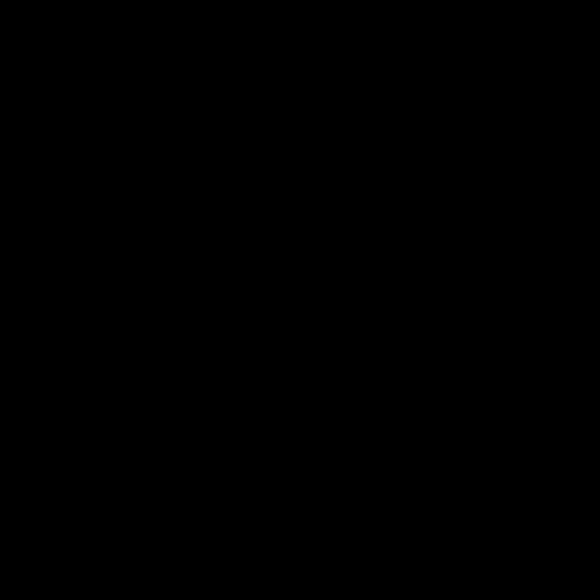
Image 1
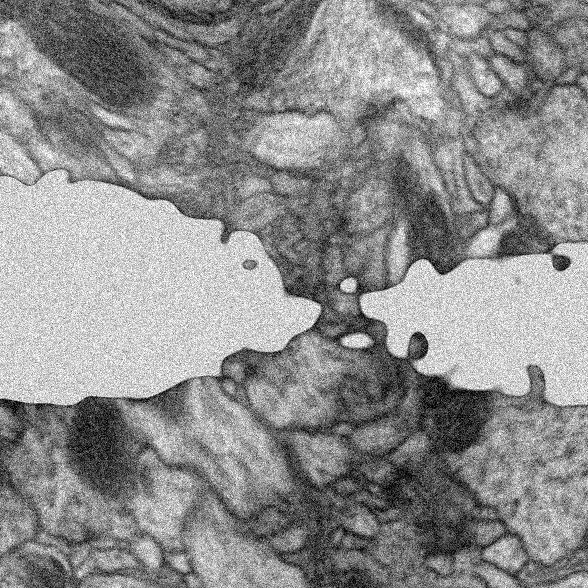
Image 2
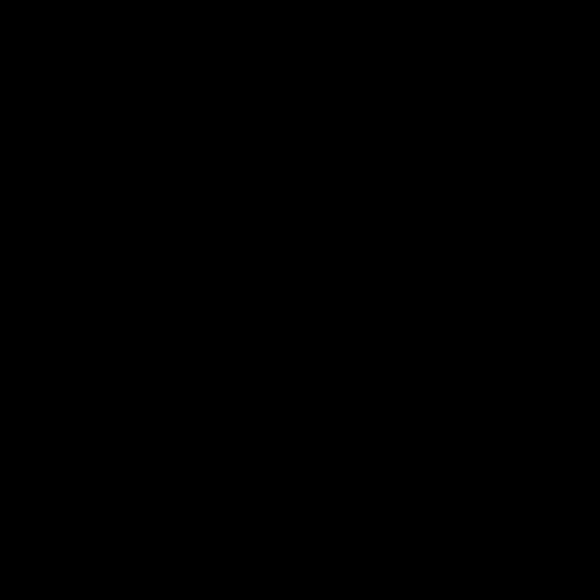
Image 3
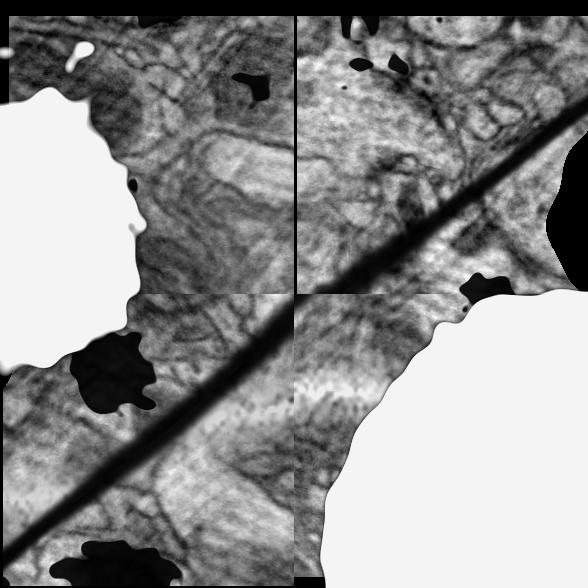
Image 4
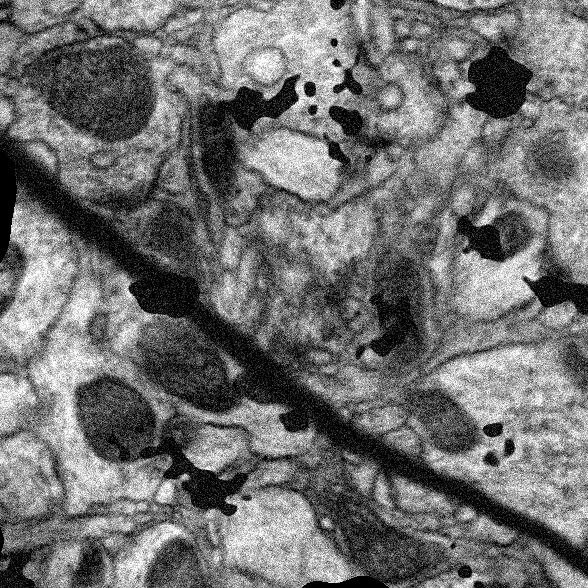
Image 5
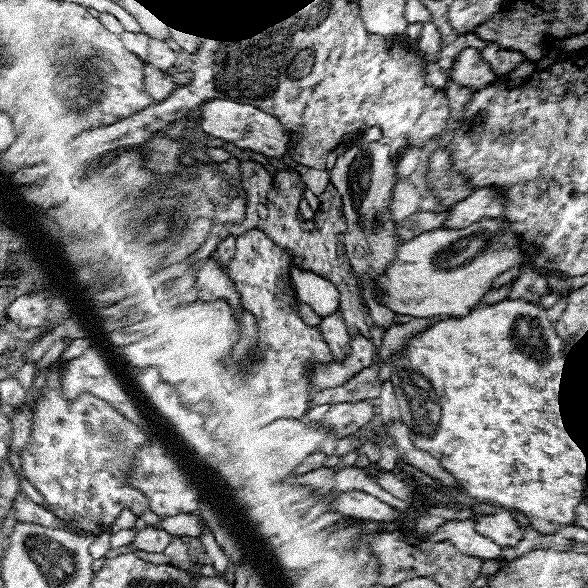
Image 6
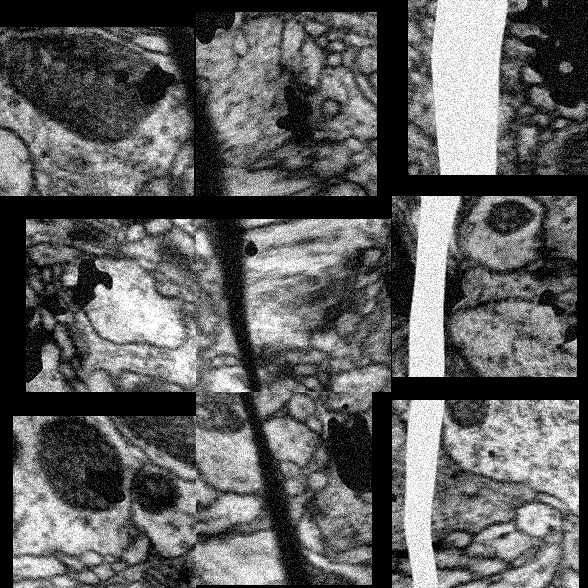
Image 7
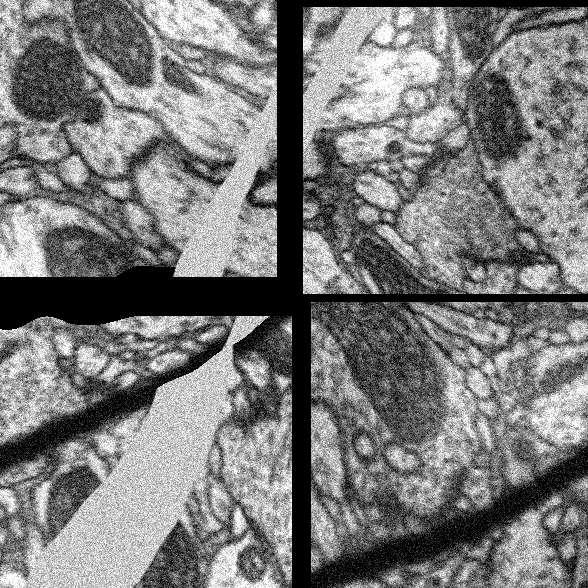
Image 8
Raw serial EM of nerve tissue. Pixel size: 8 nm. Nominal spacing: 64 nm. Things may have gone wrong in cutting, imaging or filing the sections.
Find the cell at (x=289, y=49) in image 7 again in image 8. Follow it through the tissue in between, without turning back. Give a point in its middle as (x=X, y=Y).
(x=66, y=343)

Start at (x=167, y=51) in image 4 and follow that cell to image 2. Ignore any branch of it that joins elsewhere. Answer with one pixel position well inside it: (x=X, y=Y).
(x=196, y=52)

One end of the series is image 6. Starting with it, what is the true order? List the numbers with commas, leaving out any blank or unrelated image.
6, 4, 2, 8, 5, 7

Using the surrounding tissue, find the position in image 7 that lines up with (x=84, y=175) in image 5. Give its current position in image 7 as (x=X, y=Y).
(x=60, y=175)

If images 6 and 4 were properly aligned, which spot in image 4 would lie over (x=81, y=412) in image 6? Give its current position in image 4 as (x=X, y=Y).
(x=69, y=441)

